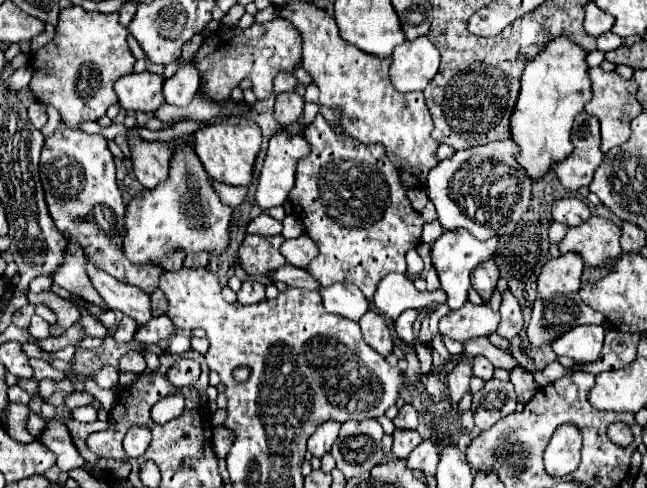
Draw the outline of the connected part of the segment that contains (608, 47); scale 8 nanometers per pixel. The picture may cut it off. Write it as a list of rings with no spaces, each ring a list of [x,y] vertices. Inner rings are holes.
[[[608,31],[608,33],[604,33],[604,35],[598,37],[598,49],[604,51],[604,53],[606,51],[614,51],[620,45],[622,45],[622,39],[616,33],[612,33],[612,31]]]

